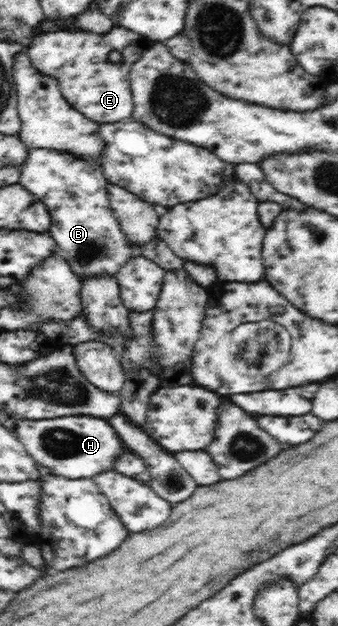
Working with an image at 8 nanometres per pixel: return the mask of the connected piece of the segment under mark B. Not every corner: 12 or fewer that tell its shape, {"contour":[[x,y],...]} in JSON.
{"contour":[[29,149],[19,183],[50,211],[59,255],[84,280],[132,247],[100,161]]}

